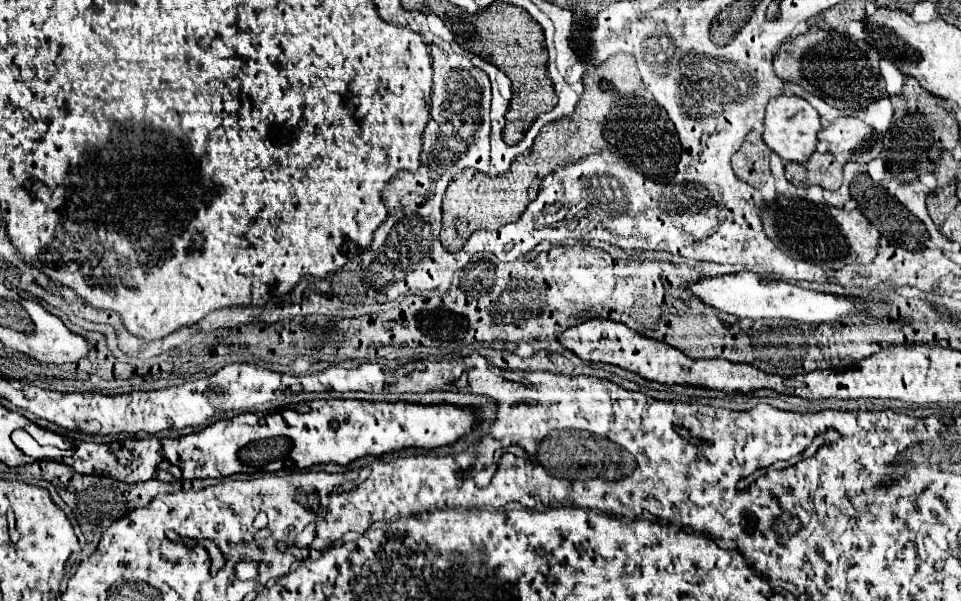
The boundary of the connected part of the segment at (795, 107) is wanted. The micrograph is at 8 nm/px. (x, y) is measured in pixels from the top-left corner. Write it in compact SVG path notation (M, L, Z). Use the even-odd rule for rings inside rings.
M773 97L767 105L765 113L765 129L763 129L763 141L769 145L771 151L775 151L785 161L797 161L803 163L811 157L817 145L817 133L821 129L819 113L801 97Z

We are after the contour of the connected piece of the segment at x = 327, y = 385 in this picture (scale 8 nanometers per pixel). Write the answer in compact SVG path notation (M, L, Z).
M365 363L360 368L348 370L332 365L322 372L300 378L304 391L363 391L380 393L387 383L386 371L377 363Z

